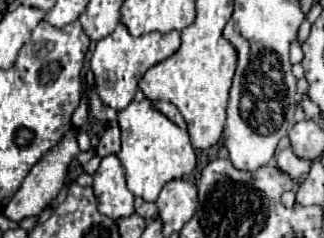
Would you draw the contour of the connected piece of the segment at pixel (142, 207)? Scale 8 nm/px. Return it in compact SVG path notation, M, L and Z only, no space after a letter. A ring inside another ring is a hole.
M135 198L135 212L141 214L147 222L153 222L157 218L157 206L151 202L145 202L143 198Z

